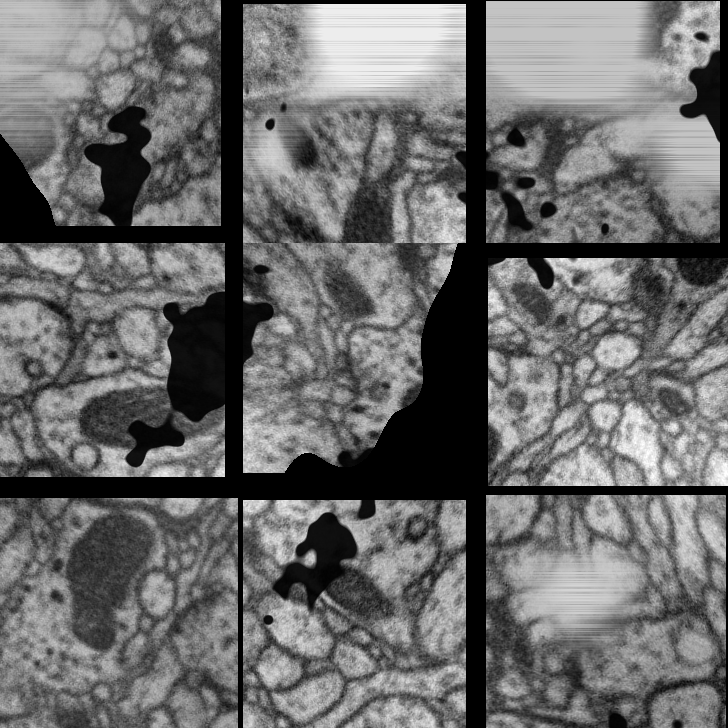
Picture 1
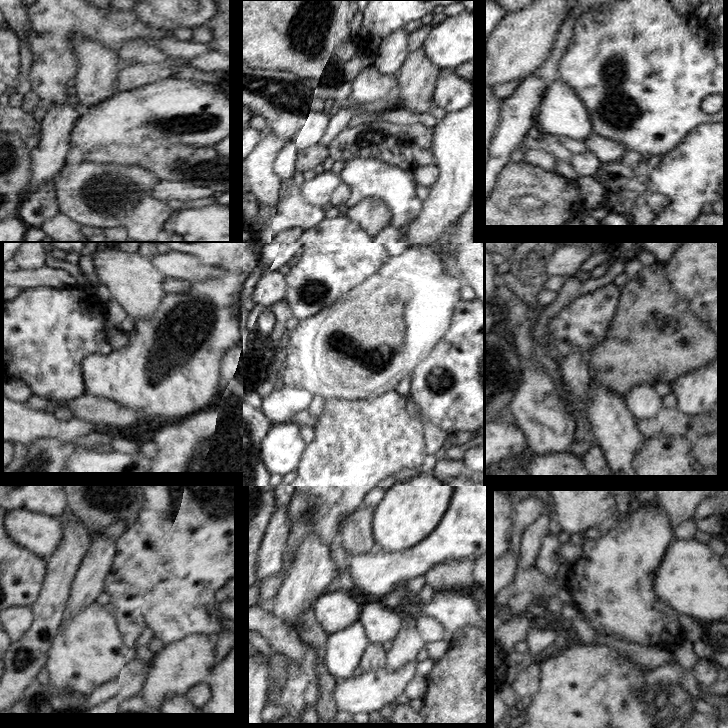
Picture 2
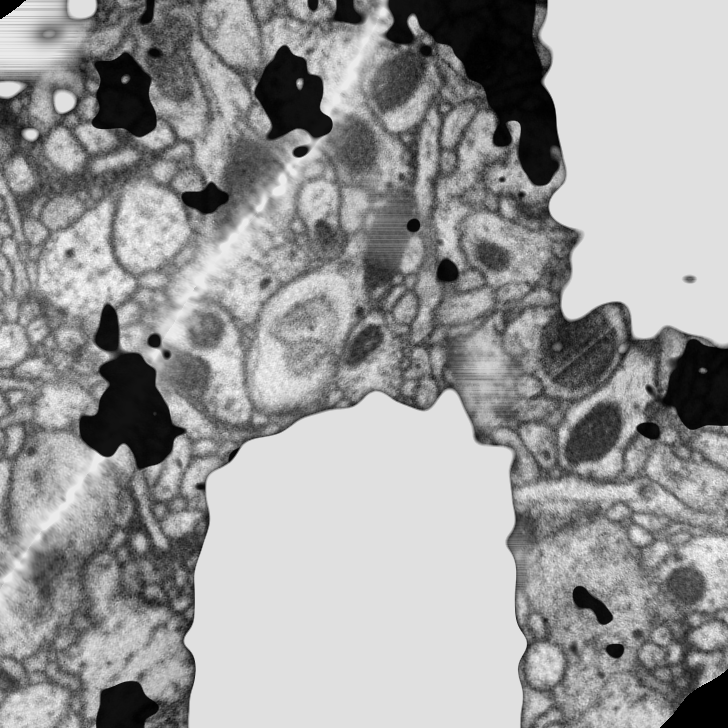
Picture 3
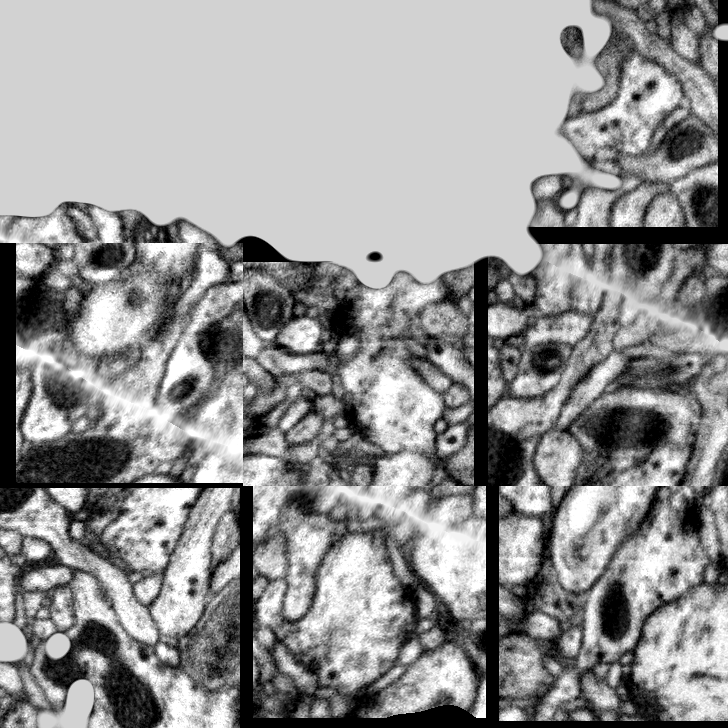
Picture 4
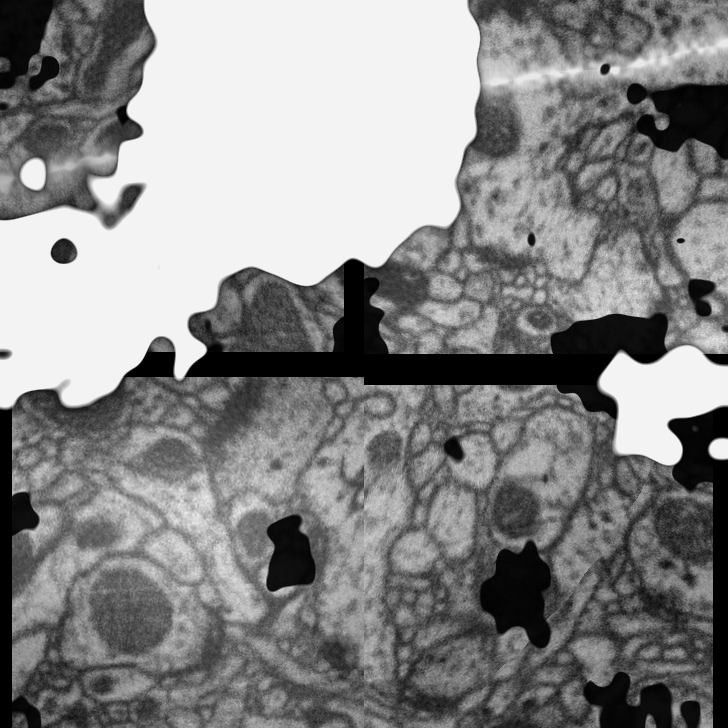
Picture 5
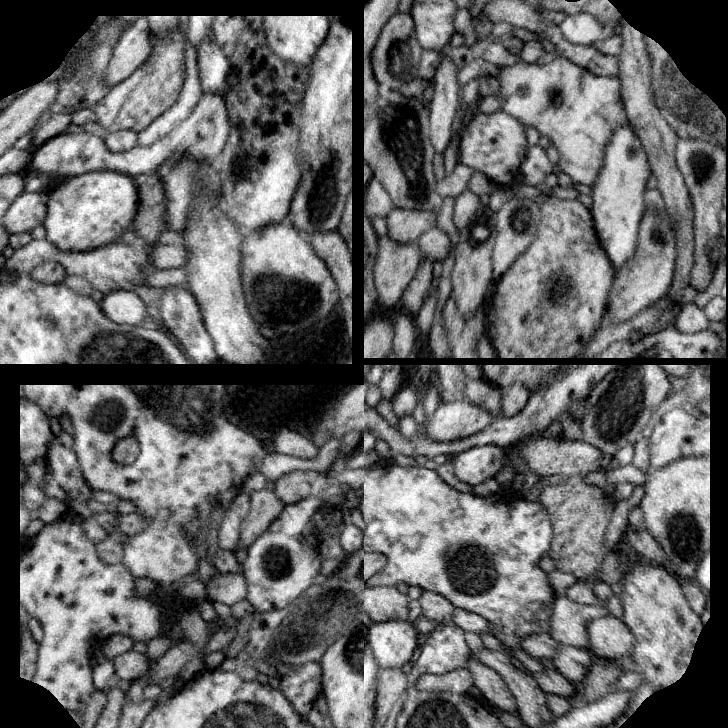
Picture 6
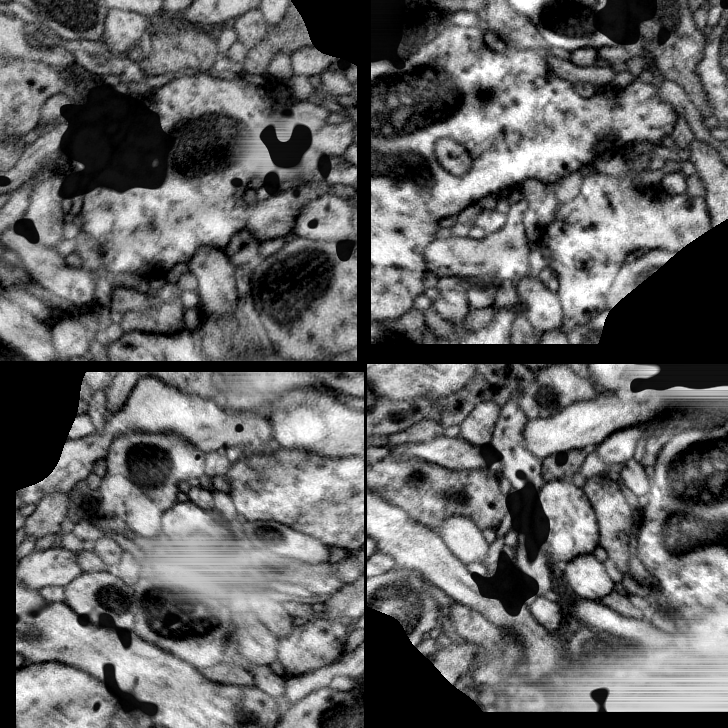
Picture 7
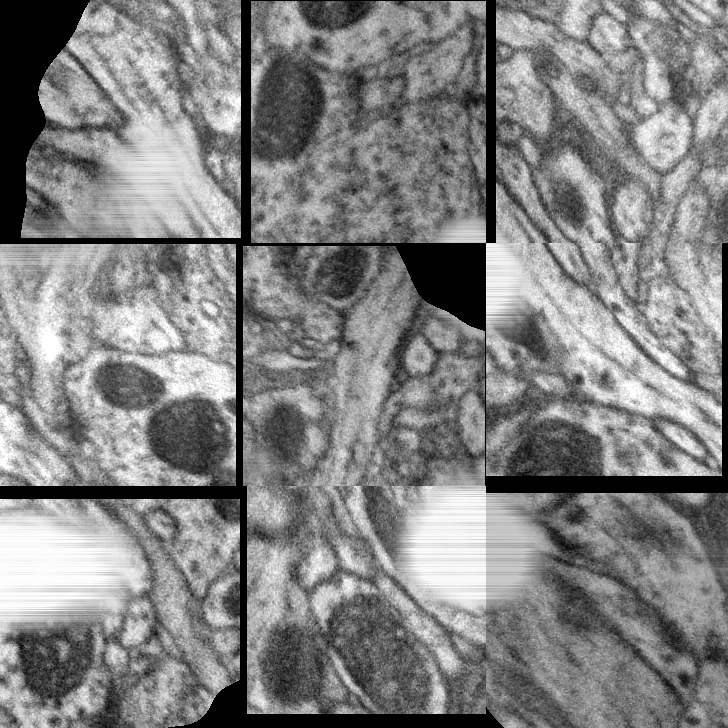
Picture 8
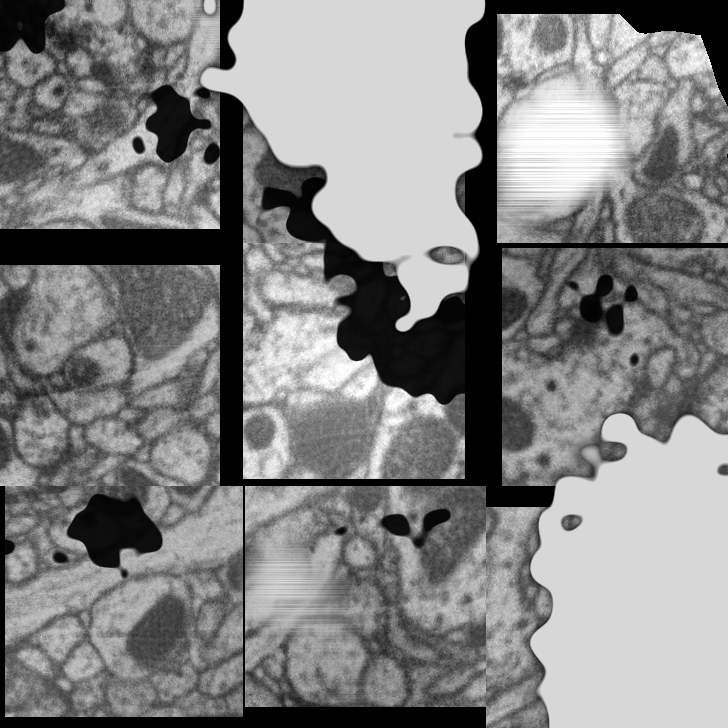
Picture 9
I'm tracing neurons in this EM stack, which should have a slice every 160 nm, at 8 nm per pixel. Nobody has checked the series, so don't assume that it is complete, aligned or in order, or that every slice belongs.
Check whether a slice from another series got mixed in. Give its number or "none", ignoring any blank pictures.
8

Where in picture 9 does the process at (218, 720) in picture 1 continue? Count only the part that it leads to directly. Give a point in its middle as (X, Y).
(323, 663)

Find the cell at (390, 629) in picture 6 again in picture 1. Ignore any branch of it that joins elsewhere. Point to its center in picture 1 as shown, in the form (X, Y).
(296, 628)

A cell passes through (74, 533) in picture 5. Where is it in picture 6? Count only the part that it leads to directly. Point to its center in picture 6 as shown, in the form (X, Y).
(617, 203)

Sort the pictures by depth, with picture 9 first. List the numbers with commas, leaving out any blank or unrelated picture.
9, 7, 6, 5, 4, 3, 2, 1

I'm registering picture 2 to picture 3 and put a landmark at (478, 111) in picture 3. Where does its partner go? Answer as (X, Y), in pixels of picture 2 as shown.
(86, 412)

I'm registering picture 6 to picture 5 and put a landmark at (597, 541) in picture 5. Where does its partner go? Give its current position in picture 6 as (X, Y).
(299, 696)

